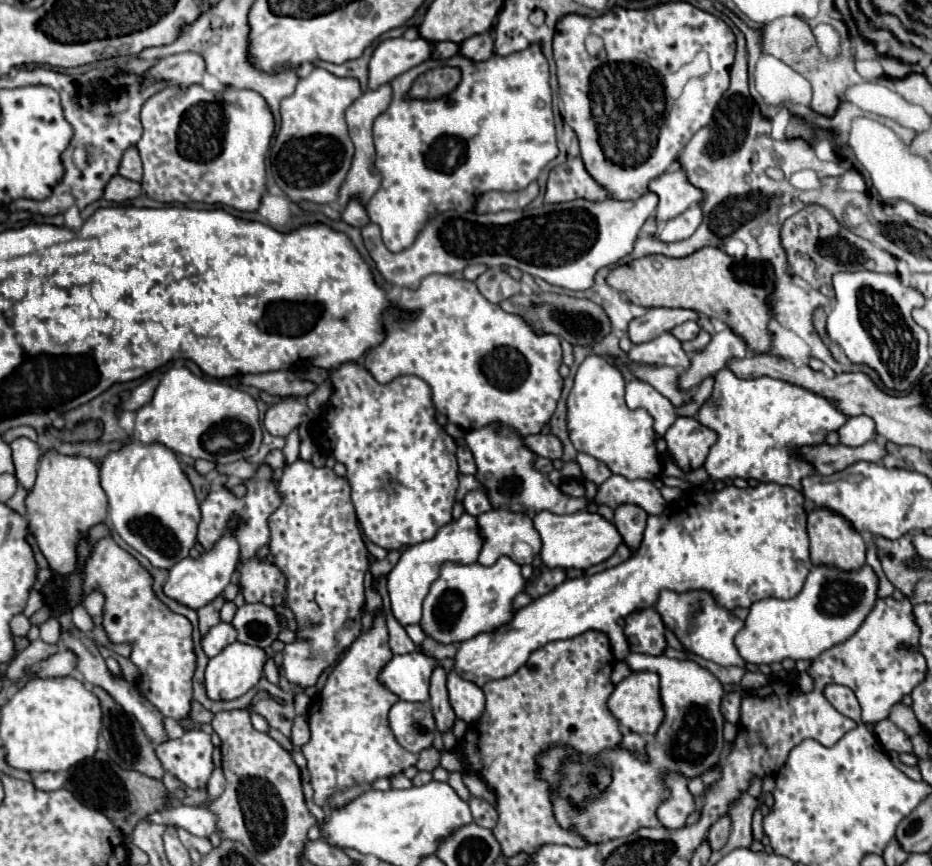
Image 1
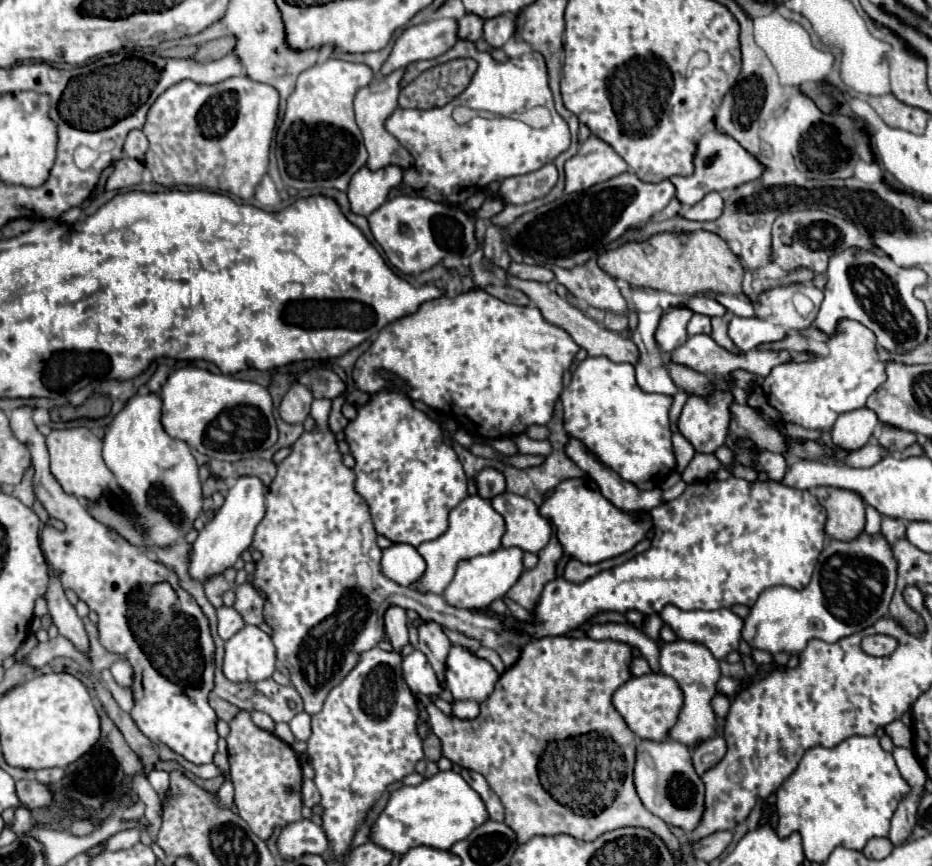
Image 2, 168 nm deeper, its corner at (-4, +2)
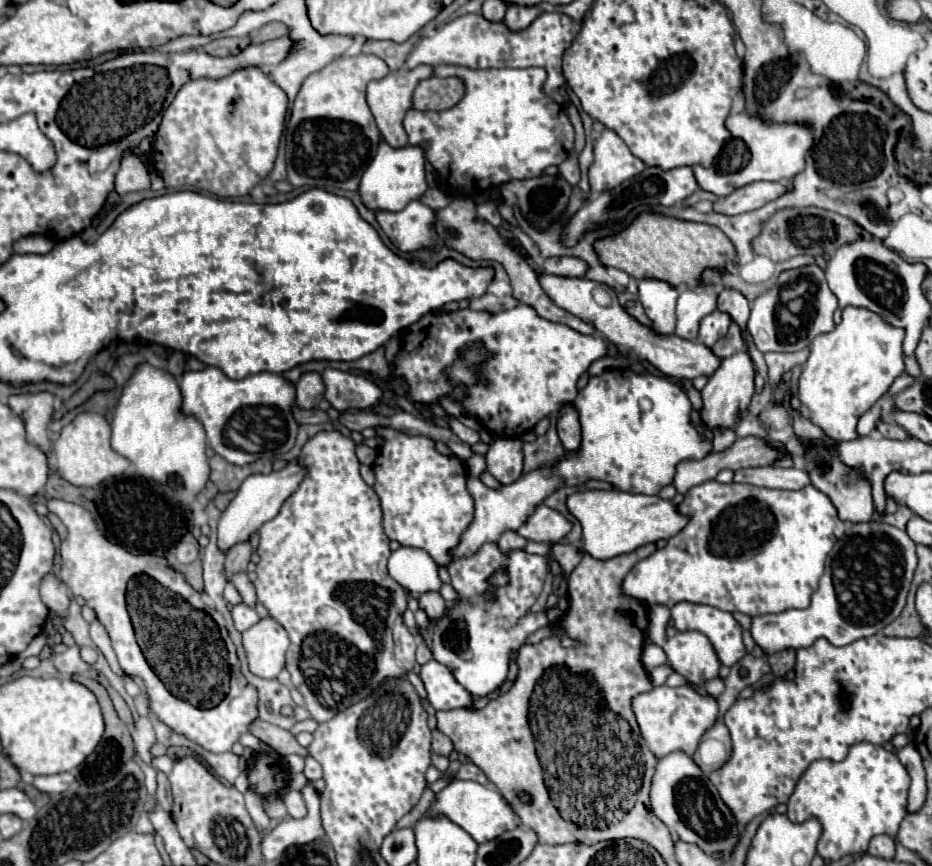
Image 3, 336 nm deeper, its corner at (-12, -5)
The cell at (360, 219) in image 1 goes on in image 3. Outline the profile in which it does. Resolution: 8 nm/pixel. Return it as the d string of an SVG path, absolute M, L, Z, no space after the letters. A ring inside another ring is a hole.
M381 141L379 151L367 171L363 173L359 195L363 199L363 205L371 211L403 211L409 201L421 199L421 195L427 191L425 183L425 157L421 147L405 147L405 149L393 149L385 141Z

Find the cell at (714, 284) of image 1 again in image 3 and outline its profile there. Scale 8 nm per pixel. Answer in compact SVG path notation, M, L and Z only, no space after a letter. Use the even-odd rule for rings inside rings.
M641 213L627 229L615 237L597 241L595 251L605 267L621 269L637 281L667 279L671 287L687 285L691 289L701 287L701 275L705 269L725 271L727 263L735 263L735 245L723 231L719 231L719 227L677 221L655 213Z

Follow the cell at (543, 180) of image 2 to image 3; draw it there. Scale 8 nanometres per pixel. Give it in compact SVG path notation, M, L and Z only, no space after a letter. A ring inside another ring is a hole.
M567 159L559 165L559 175L563 179L567 179L567 183L571 183L571 187L577 185L579 181L579 165L577 165L577 159Z

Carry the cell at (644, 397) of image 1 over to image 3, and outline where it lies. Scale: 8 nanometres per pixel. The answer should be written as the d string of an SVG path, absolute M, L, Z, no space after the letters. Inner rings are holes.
M643 279L639 283L639 301L651 319L651 329L659 335L671 335L675 331L675 301L679 291L663 281Z

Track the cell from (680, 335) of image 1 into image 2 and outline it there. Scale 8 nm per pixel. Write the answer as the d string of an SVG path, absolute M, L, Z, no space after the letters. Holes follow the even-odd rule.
M693 314L693 318L687 324L687 332L689 332L689 336L693 336L693 334L711 334L711 316Z

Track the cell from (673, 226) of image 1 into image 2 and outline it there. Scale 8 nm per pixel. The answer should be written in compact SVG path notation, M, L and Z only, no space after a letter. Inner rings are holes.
M719 192L707 194L701 202L683 210L683 216L689 220L715 220L723 212L723 198Z

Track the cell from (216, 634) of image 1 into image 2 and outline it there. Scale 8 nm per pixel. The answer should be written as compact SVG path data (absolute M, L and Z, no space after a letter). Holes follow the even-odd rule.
M231 606L217 608L217 616L219 616L219 636L223 640L229 640L237 630L241 630L245 626L243 616Z

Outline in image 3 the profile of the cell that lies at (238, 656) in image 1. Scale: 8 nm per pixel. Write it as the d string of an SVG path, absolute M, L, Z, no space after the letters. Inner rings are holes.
M267 617L243 633L243 647L249 671L261 679L275 679L285 665L289 637L279 623Z

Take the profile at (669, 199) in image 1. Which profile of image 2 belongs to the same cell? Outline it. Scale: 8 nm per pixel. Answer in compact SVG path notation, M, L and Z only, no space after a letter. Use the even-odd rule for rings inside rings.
M713 128L703 134L697 146L697 156L695 156L695 172L691 176L673 176L671 182L677 188L677 198L691 206L697 204L705 194L709 192L721 192L727 188L737 188L739 184L757 180L765 172L765 166L749 152L745 150L735 138L725 134L719 128Z

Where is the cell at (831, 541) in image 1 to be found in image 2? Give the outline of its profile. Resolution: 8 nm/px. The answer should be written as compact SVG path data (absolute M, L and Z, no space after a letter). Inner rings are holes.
M817 486L811 492L827 510L825 532L831 538L851 540L865 528L865 502L857 492L829 486Z

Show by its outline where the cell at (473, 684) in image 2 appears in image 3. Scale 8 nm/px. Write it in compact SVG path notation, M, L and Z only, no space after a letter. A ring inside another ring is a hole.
M487 543L473 557L455 559L453 563L449 563L447 569L451 575L451 585L463 601L459 601L455 609L447 609L445 617L437 623L429 623L427 631L419 633L431 649L433 657L441 665L449 667L457 683L463 685L469 695L487 697L507 679L509 653L517 651L525 643L529 633L547 625L545 613L529 613L531 605L537 601L543 589L543 581L549 571L547 559L539 555L529 555L525 551L513 551L509 555L503 555L497 543ZM501 565L507 567L511 581L507 587L493 589L497 601L491 603L483 597L483 593L491 589L487 583L489 575Z

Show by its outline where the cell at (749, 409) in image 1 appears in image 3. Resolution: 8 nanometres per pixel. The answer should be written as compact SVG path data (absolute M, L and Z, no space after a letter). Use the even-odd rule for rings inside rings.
M845 307L843 311L843 321L825 335L819 335L813 345L811 345L811 355L799 375L799 401L801 405L809 411L809 421L815 423L817 427L823 429L823 433L829 439L835 441L851 441L857 439L857 421L859 417L889 389L889 385L903 373L903 329L891 327L883 323L875 313L867 309L855 309L855 307Z

